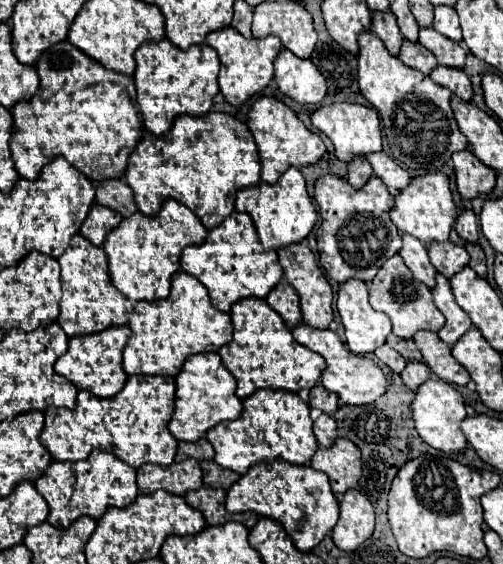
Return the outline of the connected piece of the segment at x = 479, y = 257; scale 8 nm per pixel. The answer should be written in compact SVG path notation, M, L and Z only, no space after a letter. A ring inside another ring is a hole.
M465 246L465 250L467 250L469 256L471 256L469 266L471 266L481 278L485 278L485 276L487 276L487 266L485 266L485 252L481 250L481 246Z

